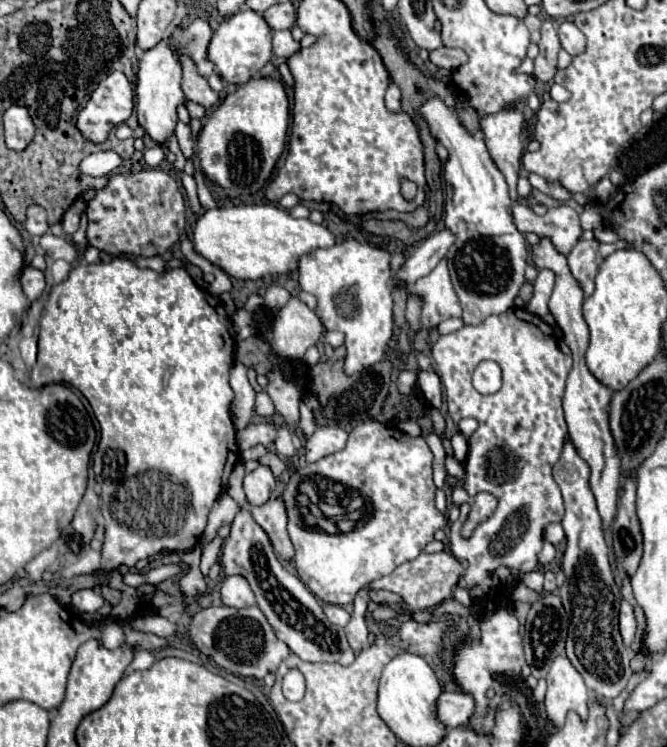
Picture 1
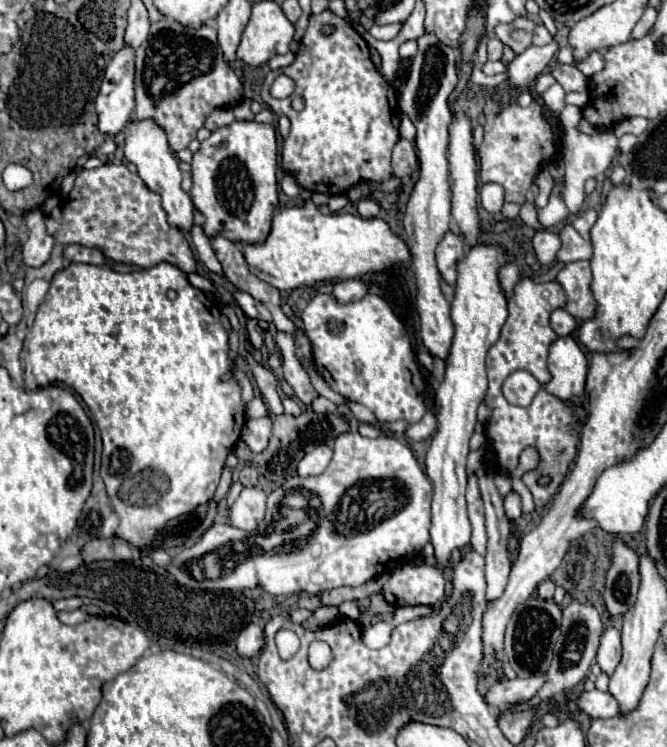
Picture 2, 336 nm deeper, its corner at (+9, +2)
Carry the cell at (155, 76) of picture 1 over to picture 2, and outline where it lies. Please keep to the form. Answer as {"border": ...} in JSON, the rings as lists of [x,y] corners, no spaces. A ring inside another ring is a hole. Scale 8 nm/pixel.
{"border":[[[141,120],[141,122],[129,122],[125,134],[125,158],[137,166],[137,174],[145,182],[149,190],[161,196],[161,206],[167,212],[167,220],[171,226],[191,232],[193,228],[193,202],[189,194],[181,190],[181,170],[179,162],[173,156],[173,152],[167,146],[167,136],[153,120]]]}

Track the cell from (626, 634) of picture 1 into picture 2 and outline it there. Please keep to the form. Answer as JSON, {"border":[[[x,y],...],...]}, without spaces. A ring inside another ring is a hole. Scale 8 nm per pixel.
{"border":[[[609,628],[601,636],[601,646],[597,652],[597,662],[605,674],[613,674],[617,664],[621,662],[621,632],[617,628]]]}

